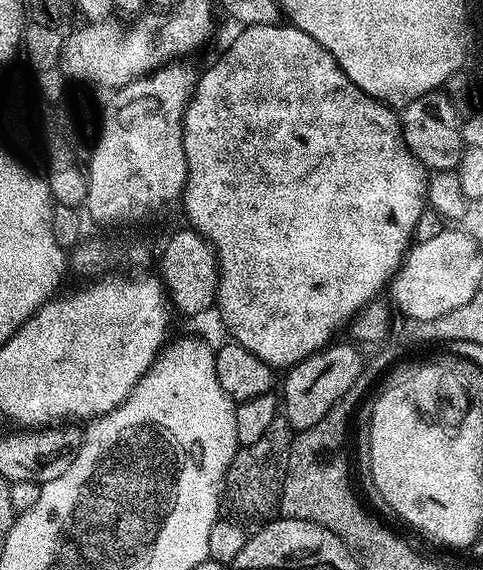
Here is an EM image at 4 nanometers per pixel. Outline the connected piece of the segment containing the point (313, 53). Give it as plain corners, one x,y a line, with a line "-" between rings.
291,24
247,25
231,42
224,54
197,79
195,93
184,112
183,149
187,158
187,182
184,185
182,205
189,225
216,249
220,262
220,285
216,304
233,341
250,354
262,358
272,369
291,369
292,365
313,356
333,339
332,331
340,323
349,321
354,313
369,300
381,295
380,290
391,281
406,245
412,240
412,227
425,211
427,173
424,166
409,150
400,129
399,115
389,105
366,94
350,81
325,47
310,35

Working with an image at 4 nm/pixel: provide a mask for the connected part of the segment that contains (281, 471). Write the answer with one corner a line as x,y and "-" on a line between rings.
277,418
258,438
258,442
243,445
230,462
224,474
222,485
222,504
233,512
241,525
263,526
270,520
277,519
280,510
280,496
284,493
284,479
290,458
290,446
294,429
287,420

